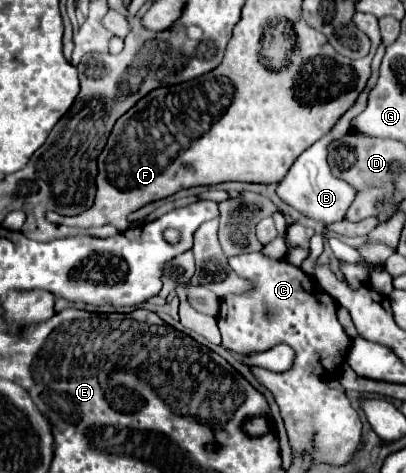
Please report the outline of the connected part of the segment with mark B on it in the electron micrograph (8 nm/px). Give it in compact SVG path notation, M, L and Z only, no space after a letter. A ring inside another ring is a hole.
M377 50L372 63L372 73L367 82L367 86L360 93L355 104L338 120L335 126L327 135L319 139L317 143L313 143L307 151L303 151L295 163L291 165L291 169L287 171L287 175L279 181L277 185L277 195L281 197L283 203L291 205L293 209L297 209L299 213L303 213L305 217L323 223L323 227L329 227L331 223L337 223L343 219L345 211L349 209L349 205L355 201L357 197L357 189L351 187L347 181L335 177L327 165L327 145L333 139L339 139L343 133L347 133L350 128L351 120L364 111L367 105L368 93L375 86L378 78L378 70L385 54L385 50Z

